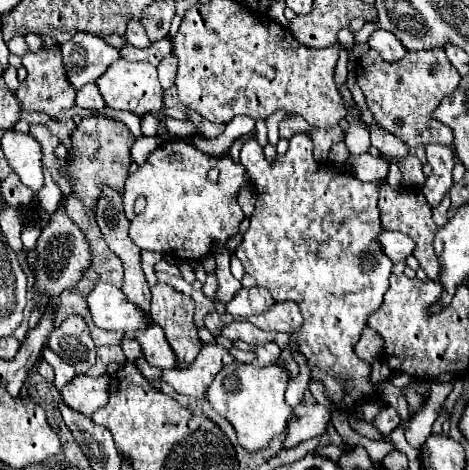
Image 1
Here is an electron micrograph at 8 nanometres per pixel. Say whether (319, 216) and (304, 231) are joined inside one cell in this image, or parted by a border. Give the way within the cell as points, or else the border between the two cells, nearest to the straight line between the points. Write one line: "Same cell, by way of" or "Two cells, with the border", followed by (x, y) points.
Same cell, by way of (308, 233)

